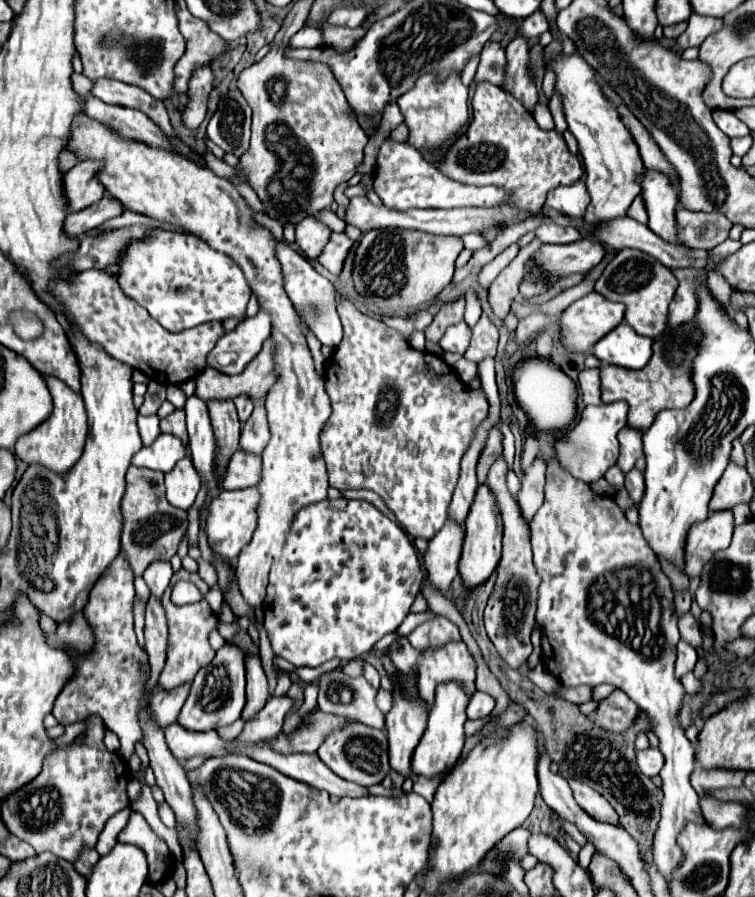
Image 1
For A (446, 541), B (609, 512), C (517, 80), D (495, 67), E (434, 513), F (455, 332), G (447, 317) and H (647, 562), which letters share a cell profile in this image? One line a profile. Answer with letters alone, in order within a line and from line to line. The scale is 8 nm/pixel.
A
B H
C
D
E
F
G

